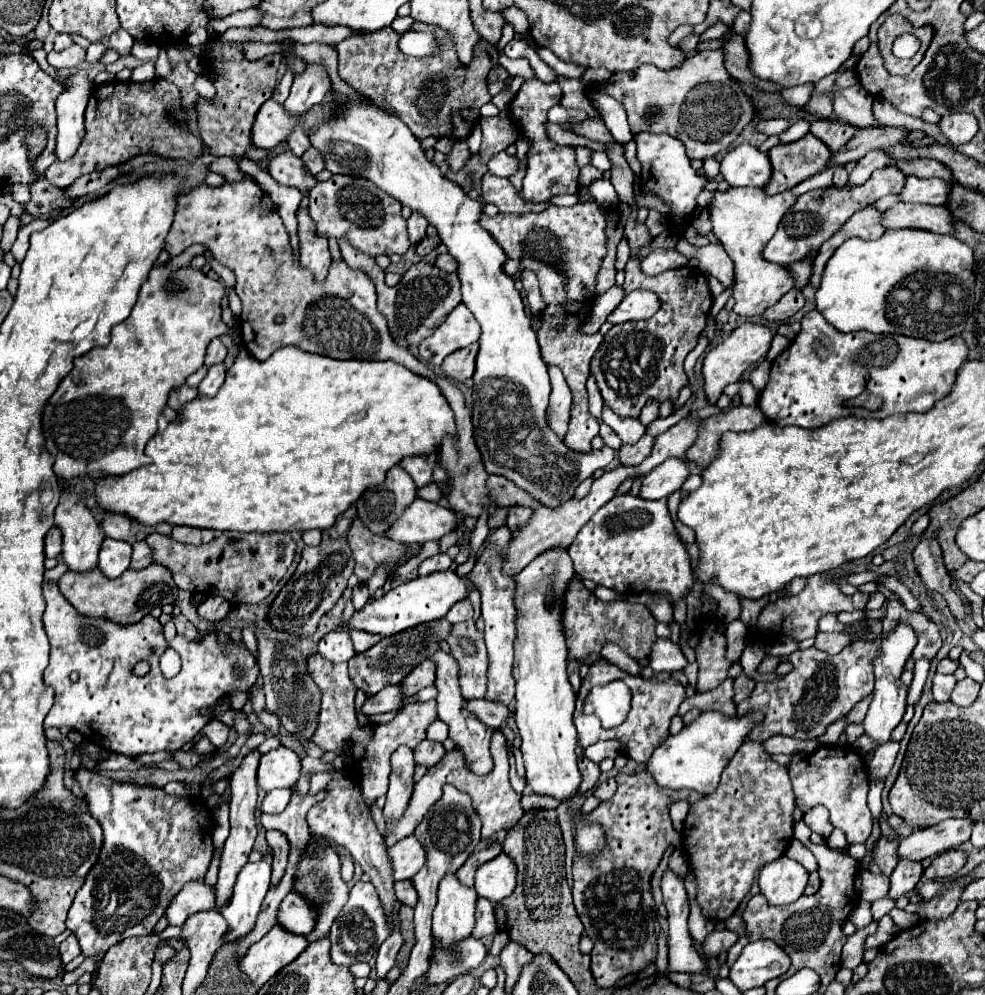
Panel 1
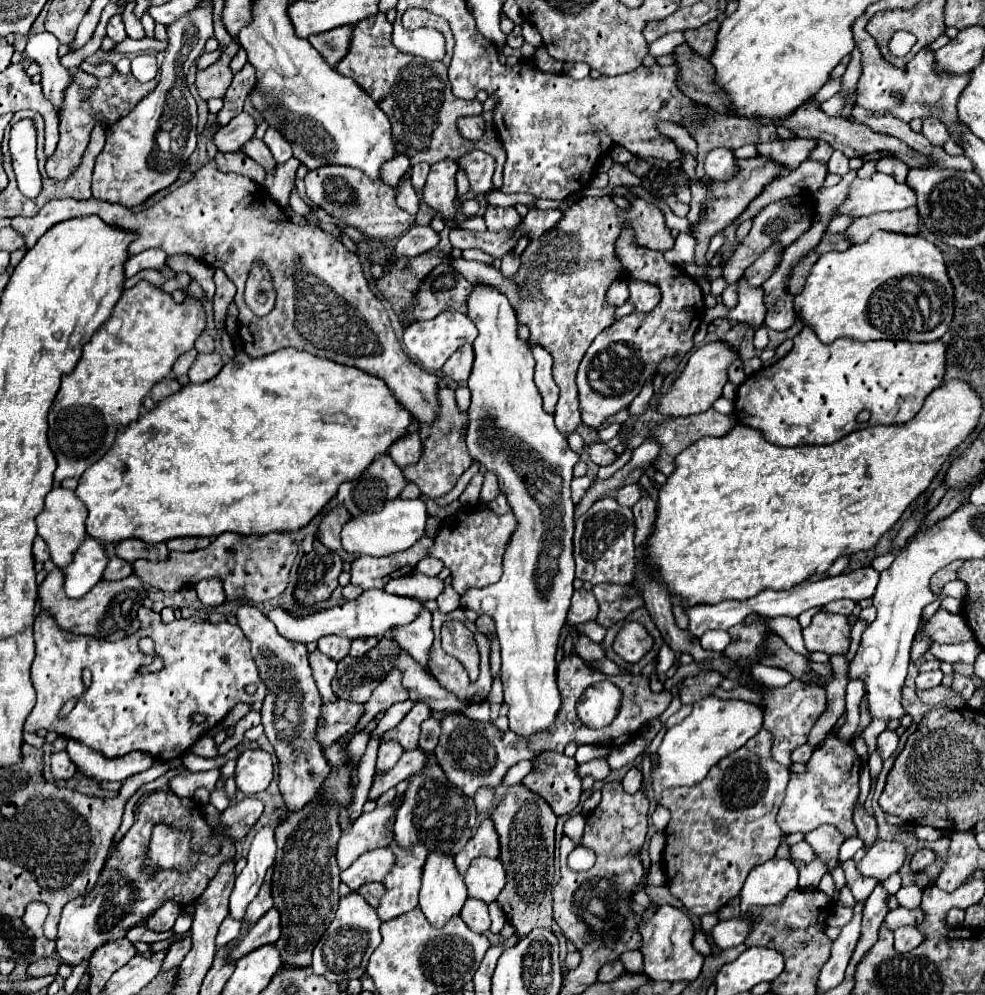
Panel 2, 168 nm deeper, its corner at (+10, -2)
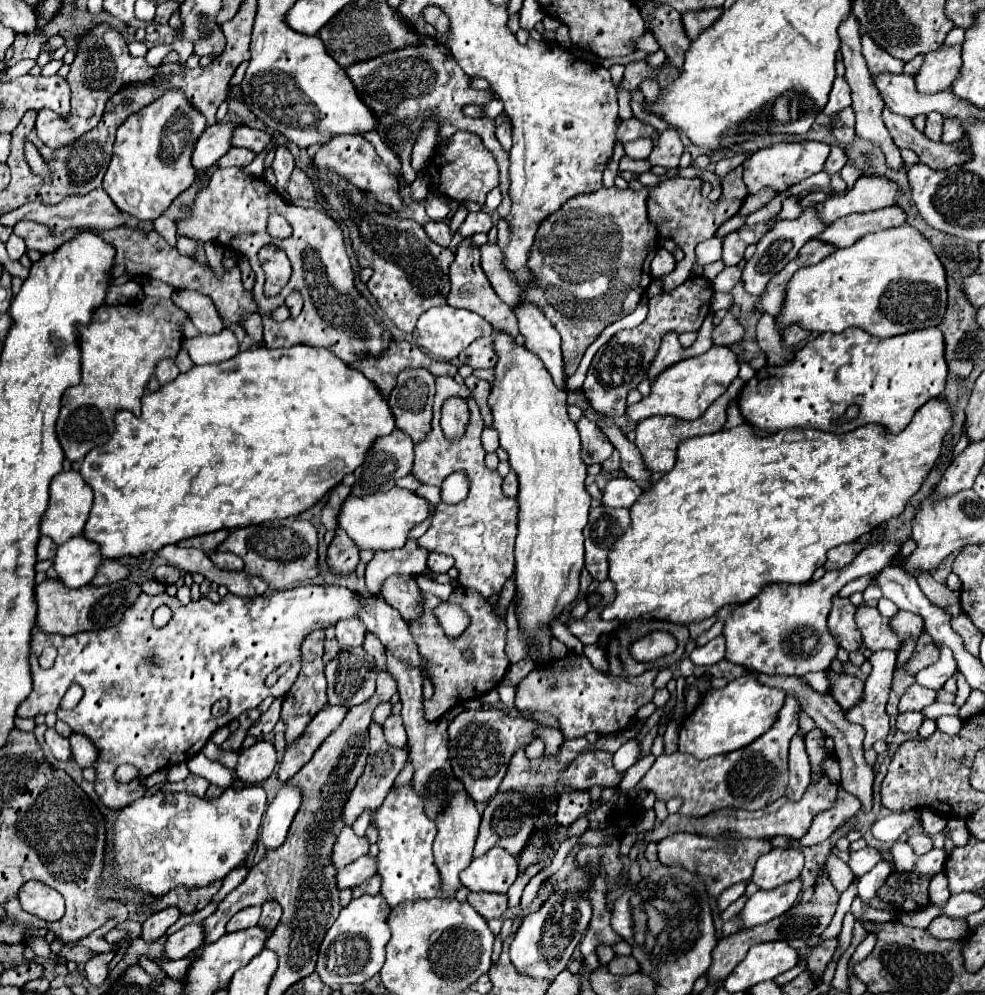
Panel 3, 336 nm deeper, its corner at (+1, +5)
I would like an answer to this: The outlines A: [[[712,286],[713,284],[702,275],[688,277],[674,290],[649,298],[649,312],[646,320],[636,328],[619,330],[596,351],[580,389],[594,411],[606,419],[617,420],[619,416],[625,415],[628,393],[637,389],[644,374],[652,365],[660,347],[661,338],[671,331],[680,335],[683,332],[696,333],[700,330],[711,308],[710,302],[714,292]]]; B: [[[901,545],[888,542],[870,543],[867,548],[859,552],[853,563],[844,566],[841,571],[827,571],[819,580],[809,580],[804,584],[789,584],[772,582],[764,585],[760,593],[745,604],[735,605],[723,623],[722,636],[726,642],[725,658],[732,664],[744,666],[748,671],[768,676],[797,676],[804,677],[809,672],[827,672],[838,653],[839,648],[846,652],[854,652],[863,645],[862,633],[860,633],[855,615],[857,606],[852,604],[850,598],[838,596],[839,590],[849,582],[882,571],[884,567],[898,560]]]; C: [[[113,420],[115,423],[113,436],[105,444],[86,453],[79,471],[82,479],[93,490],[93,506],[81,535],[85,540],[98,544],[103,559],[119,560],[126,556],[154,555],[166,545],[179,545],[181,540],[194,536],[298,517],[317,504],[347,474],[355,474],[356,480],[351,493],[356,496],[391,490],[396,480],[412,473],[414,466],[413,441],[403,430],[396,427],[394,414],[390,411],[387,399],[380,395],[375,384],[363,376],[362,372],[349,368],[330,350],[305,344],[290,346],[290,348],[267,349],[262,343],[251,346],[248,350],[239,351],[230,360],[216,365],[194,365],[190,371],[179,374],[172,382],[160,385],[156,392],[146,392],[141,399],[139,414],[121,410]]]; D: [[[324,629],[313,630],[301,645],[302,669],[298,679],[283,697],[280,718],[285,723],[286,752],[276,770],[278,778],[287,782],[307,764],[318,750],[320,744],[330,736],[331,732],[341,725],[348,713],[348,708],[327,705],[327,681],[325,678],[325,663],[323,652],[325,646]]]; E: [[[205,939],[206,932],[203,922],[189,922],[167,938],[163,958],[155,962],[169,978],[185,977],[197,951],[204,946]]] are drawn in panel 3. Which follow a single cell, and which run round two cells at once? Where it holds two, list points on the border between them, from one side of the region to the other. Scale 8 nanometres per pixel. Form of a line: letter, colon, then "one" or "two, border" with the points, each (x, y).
A: one
B: two, border (837, 595), (832, 599), (826, 623), (830, 633), (841, 647)
C: two, border (395, 426), (389, 433), (381, 435), (369, 447), (360, 465), (352, 472)
D: two, border (327, 705), (323, 706), (313, 716), (296, 739), (286, 743)
E: two, border (196, 951), (194, 950), (179, 959), (163, 958)

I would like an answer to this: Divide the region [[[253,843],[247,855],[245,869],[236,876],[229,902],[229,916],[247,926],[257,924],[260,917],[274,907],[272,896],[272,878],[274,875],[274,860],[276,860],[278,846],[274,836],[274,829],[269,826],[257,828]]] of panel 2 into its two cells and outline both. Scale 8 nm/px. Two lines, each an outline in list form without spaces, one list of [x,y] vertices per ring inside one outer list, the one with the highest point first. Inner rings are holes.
[[[269,826],[257,828],[252,842],[247,855],[247,864],[236,876],[229,902],[230,918],[242,923],[246,909],[257,897],[268,869],[274,866],[278,850],[274,829]]]
[[[274,866],[268,869],[264,883],[262,883],[257,897],[247,907],[245,912],[244,924],[252,926],[257,924],[260,917],[265,915],[271,907],[274,907],[274,900],[272,896],[272,878],[274,875]]]

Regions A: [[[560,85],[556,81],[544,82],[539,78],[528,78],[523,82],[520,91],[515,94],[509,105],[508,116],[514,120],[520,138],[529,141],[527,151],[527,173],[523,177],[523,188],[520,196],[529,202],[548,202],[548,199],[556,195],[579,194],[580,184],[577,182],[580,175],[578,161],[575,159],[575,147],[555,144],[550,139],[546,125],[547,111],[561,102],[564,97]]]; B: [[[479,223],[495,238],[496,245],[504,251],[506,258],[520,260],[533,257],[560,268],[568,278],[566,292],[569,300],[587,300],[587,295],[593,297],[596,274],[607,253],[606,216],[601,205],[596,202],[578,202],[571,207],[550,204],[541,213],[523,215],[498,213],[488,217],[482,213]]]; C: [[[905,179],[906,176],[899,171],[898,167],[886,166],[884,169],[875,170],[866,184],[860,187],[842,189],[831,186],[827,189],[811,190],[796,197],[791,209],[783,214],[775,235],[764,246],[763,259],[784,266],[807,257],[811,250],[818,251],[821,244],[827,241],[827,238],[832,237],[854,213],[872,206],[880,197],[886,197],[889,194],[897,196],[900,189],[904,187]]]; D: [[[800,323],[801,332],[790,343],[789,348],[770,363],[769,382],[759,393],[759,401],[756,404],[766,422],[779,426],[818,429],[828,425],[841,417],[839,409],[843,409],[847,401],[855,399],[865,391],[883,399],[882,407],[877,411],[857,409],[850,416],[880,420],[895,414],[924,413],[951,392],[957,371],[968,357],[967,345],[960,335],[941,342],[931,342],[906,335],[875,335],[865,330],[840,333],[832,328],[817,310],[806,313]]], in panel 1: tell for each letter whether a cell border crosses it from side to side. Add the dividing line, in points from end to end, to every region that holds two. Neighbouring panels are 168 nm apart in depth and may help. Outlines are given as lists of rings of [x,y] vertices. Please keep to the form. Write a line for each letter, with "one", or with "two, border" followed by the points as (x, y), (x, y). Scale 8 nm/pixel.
A: one
B: one
C: one
D: one

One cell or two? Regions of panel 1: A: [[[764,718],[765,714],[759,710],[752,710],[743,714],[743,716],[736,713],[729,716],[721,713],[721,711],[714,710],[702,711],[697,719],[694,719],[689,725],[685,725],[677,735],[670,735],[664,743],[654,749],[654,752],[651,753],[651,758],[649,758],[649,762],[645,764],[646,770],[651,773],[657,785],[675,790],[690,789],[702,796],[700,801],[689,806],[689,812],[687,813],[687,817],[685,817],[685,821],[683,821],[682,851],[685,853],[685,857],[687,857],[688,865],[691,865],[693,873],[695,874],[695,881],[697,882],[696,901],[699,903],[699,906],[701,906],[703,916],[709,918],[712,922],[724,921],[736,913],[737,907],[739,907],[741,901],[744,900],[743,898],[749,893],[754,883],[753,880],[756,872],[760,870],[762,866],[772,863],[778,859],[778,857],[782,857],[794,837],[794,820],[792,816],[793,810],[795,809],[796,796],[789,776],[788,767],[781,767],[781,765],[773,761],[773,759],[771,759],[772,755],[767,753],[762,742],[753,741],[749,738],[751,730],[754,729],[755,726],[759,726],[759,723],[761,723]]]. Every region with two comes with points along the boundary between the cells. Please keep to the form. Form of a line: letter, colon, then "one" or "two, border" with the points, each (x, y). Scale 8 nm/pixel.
A: two, border (748, 737), (722, 769), (718, 785), (712, 792), (702, 796)

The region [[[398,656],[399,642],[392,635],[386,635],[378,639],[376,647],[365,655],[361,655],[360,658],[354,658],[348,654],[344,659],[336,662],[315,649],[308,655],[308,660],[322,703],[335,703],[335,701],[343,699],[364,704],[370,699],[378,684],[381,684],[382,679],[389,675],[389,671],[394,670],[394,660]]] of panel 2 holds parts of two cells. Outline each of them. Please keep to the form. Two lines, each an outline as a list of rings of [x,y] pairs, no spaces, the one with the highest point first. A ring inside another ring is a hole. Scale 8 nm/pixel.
[[[392,635],[378,639],[376,647],[373,647],[365,655],[361,655],[360,658],[346,655],[344,659],[336,662],[336,675],[334,675],[332,682],[334,695],[337,695],[338,700],[366,703],[378,684],[381,684],[382,679],[389,675],[389,671],[394,670],[394,660],[398,656],[399,642]]]
[[[318,649],[308,655],[308,660],[322,703],[335,703],[338,697],[334,695],[332,682],[334,675],[336,675],[336,661],[333,661]]]

